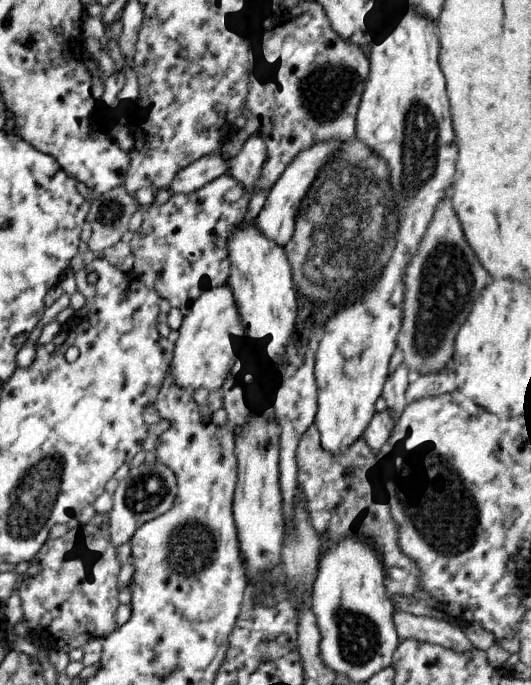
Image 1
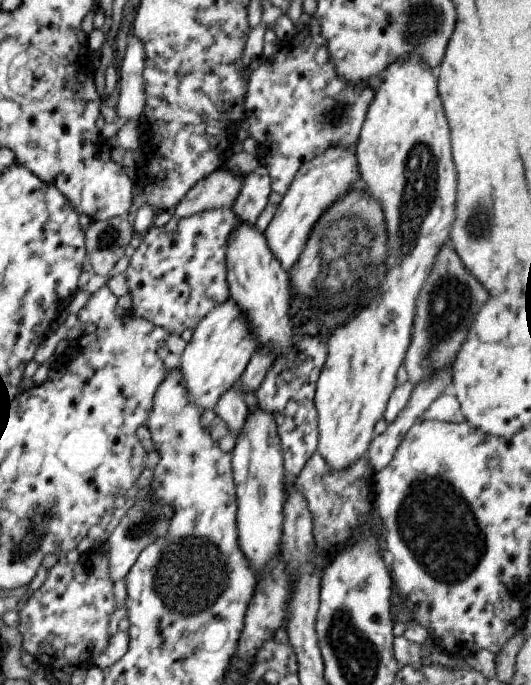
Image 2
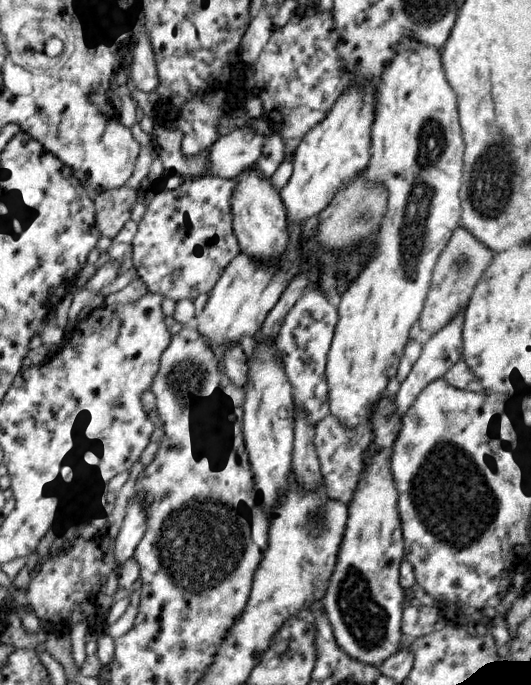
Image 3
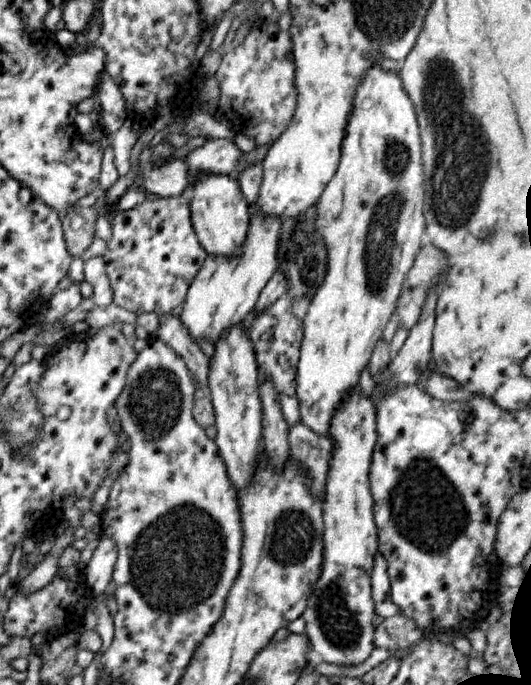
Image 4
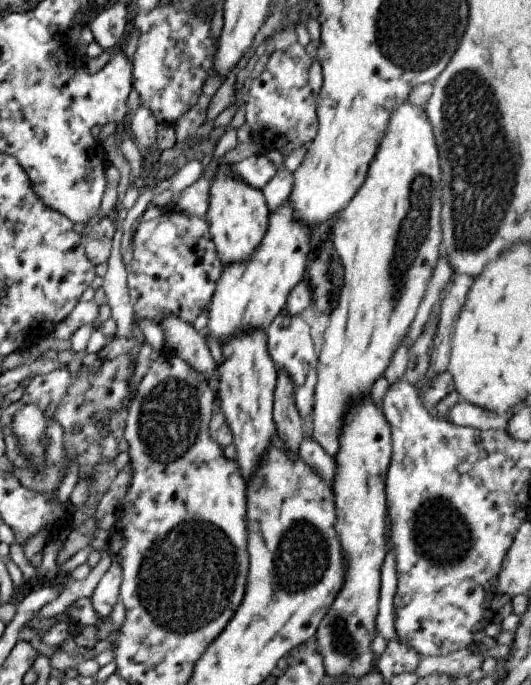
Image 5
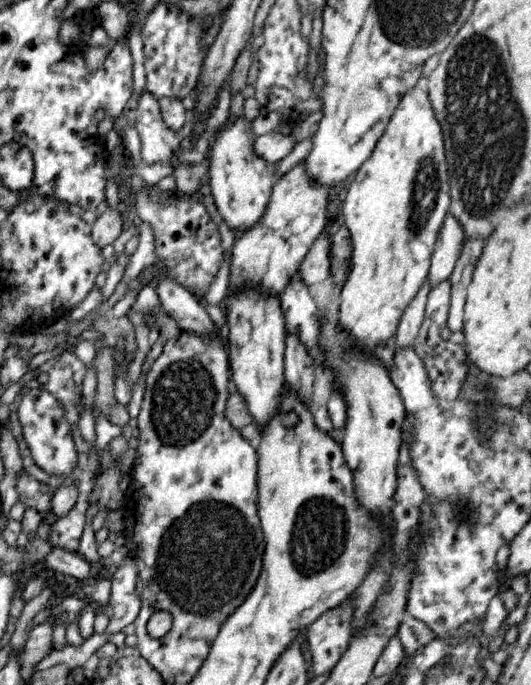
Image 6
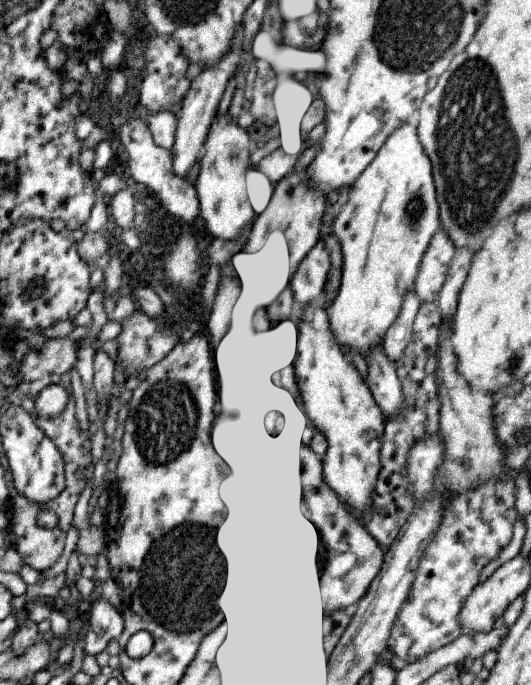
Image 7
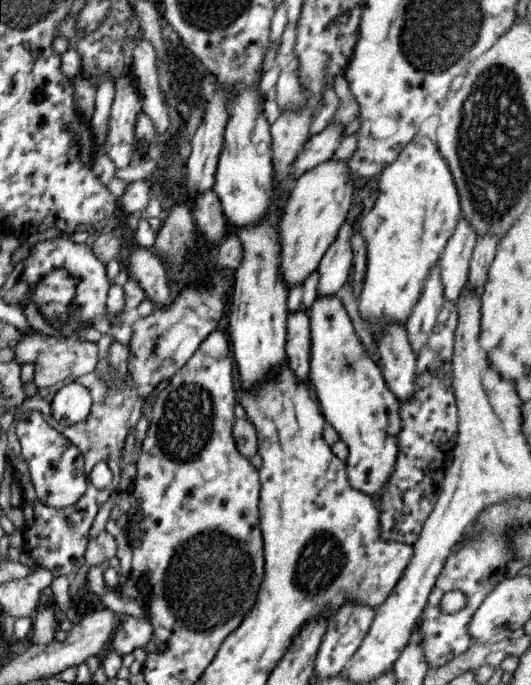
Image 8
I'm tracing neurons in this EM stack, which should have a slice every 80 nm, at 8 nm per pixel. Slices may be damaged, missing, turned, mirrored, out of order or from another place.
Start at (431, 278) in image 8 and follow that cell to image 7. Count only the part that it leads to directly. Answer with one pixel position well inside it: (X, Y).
(398, 333)

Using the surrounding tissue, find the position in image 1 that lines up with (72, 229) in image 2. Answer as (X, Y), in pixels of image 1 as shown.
(69, 204)

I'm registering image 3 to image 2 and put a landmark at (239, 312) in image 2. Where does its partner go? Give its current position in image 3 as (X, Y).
(250, 279)

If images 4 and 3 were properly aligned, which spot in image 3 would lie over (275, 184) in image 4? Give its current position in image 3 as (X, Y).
(309, 171)

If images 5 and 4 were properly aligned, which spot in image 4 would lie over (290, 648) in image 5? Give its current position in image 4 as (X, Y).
(281, 628)

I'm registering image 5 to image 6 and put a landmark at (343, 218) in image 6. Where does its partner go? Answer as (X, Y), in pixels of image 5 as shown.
(333, 241)

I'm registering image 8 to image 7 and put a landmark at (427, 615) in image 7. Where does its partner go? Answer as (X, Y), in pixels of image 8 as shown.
(448, 618)

